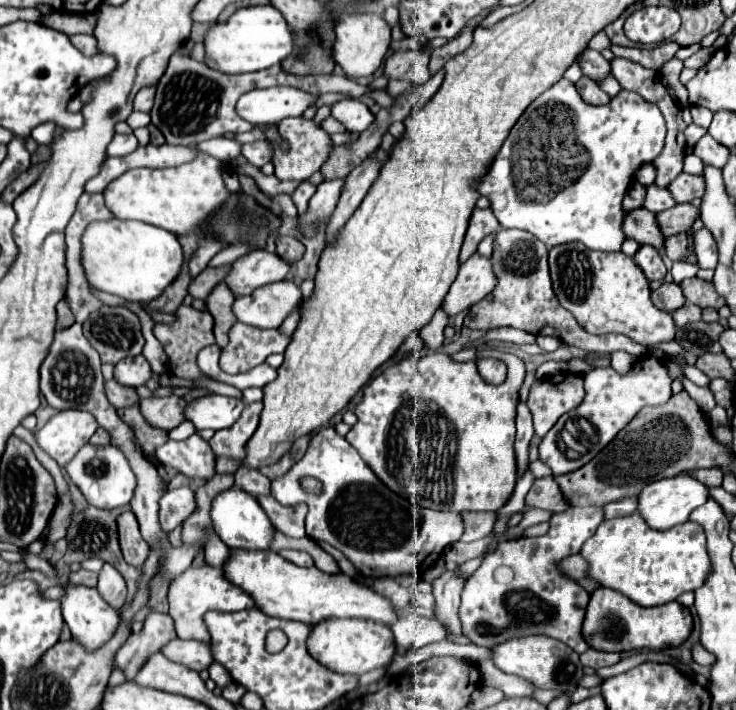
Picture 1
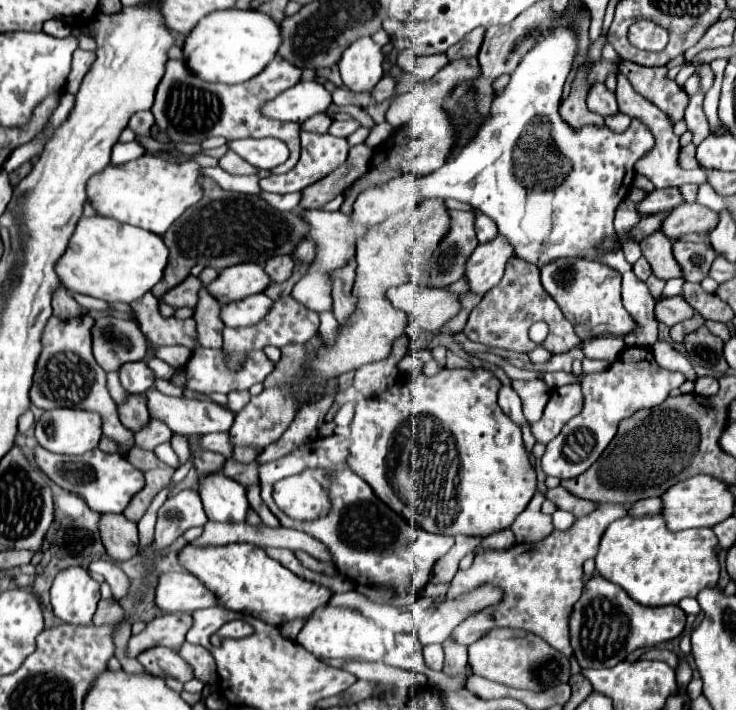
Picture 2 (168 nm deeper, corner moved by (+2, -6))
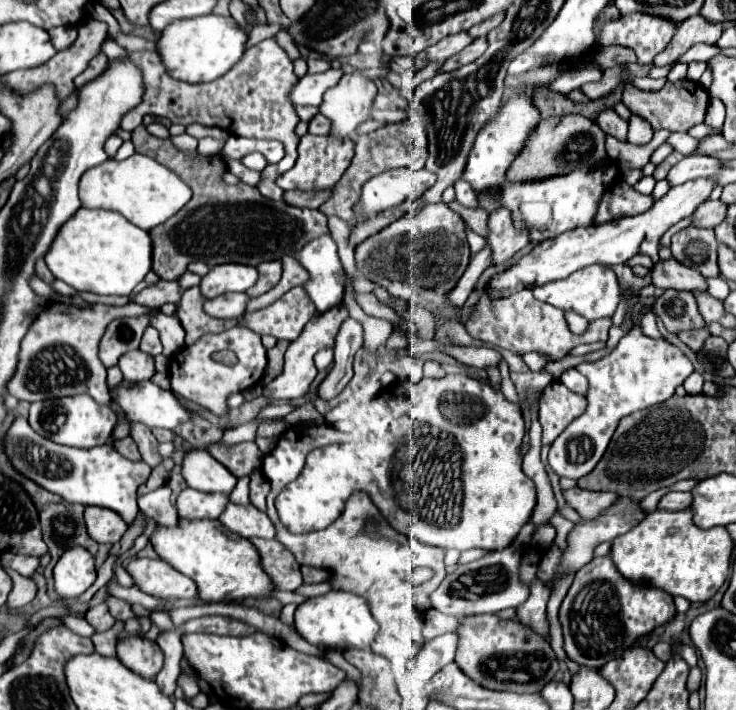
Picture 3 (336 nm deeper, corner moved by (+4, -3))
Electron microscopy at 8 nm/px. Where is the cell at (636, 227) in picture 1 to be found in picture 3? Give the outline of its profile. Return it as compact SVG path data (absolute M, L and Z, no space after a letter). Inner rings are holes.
M675 258L659 260L651 268L651 282L663 290L705 290L705 278L697 270L683 266Z

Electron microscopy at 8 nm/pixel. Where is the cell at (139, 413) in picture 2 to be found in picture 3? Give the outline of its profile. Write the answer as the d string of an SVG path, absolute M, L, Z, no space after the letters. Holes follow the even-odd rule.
M131 422L131 438L137 442L139 450L141 450L141 456L143 460L153 468L157 466L163 458L157 454L157 440L151 432L149 426L145 424L139 424L139 422Z

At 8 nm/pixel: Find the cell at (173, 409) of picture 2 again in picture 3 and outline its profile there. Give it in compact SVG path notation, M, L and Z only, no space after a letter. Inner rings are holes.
M151 380L137 386L125 386L115 390L117 404L125 410L129 422L143 422L149 428L173 430L191 418L191 410L177 398L177 394L159 388Z

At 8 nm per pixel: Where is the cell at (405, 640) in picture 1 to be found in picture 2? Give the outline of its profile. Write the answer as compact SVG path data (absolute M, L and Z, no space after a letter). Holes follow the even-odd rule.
M477 585L475 589L461 593L455 599L445 597L433 611L433 617L421 627L421 645L443 643L463 619L487 609L487 605L497 605L499 601L503 601L503 589L495 585Z

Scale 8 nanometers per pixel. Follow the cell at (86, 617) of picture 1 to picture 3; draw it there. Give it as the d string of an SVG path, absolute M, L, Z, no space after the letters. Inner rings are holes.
M67 550L53 568L55 592L63 600L79 598L95 582L95 560L87 550Z

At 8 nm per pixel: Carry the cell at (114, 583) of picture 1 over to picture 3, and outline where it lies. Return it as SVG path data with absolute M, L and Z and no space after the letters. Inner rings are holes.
M97 604L97 606L89 608L87 614L85 614L85 620L87 620L97 632L105 632L105 630L109 630L109 628L115 624L115 618L109 614L109 610L107 610L105 604Z

